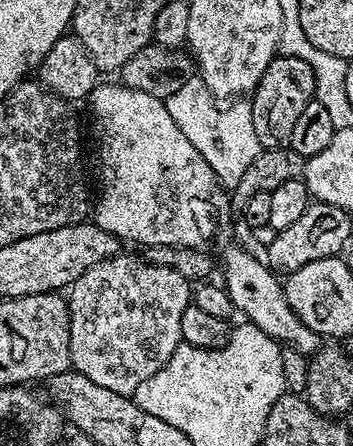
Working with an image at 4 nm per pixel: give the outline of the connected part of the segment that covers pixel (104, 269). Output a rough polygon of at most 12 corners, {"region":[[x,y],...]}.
{"region":[[118,252],[67,294],[69,364],[132,396],[182,345],[191,282]]}

